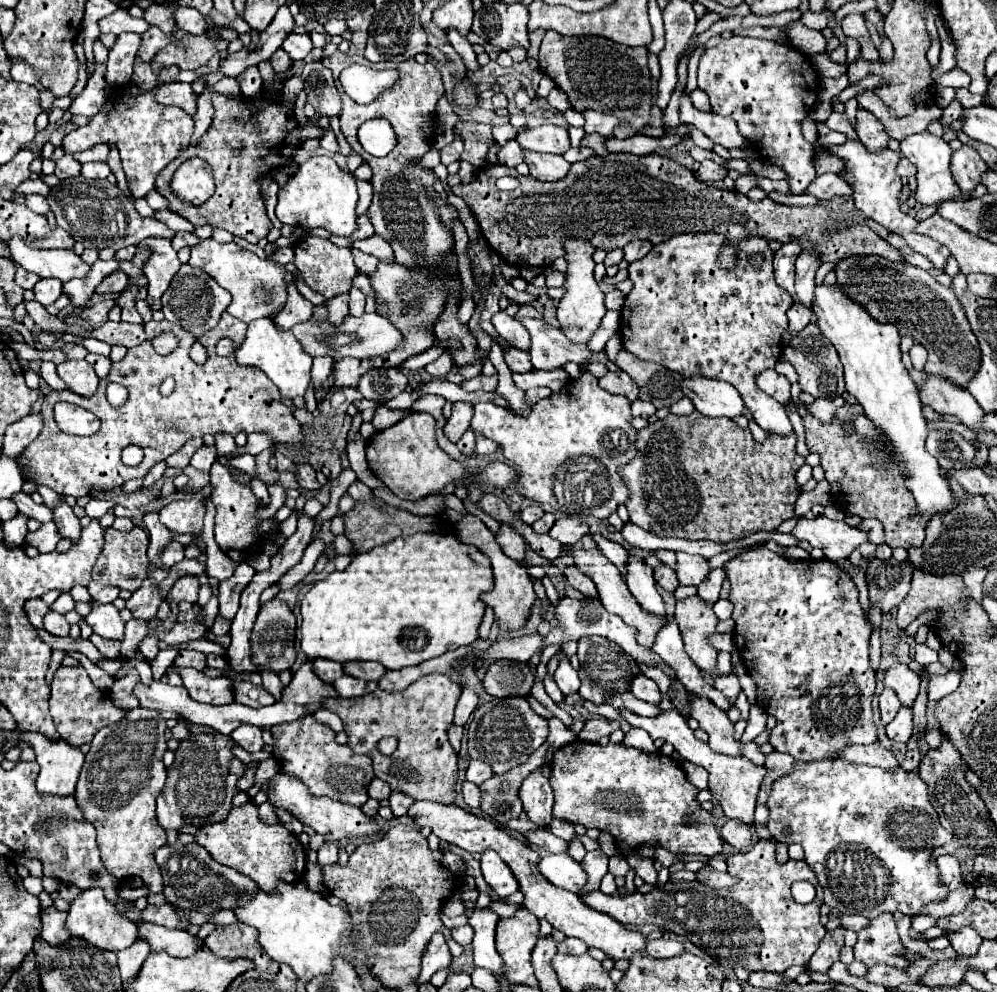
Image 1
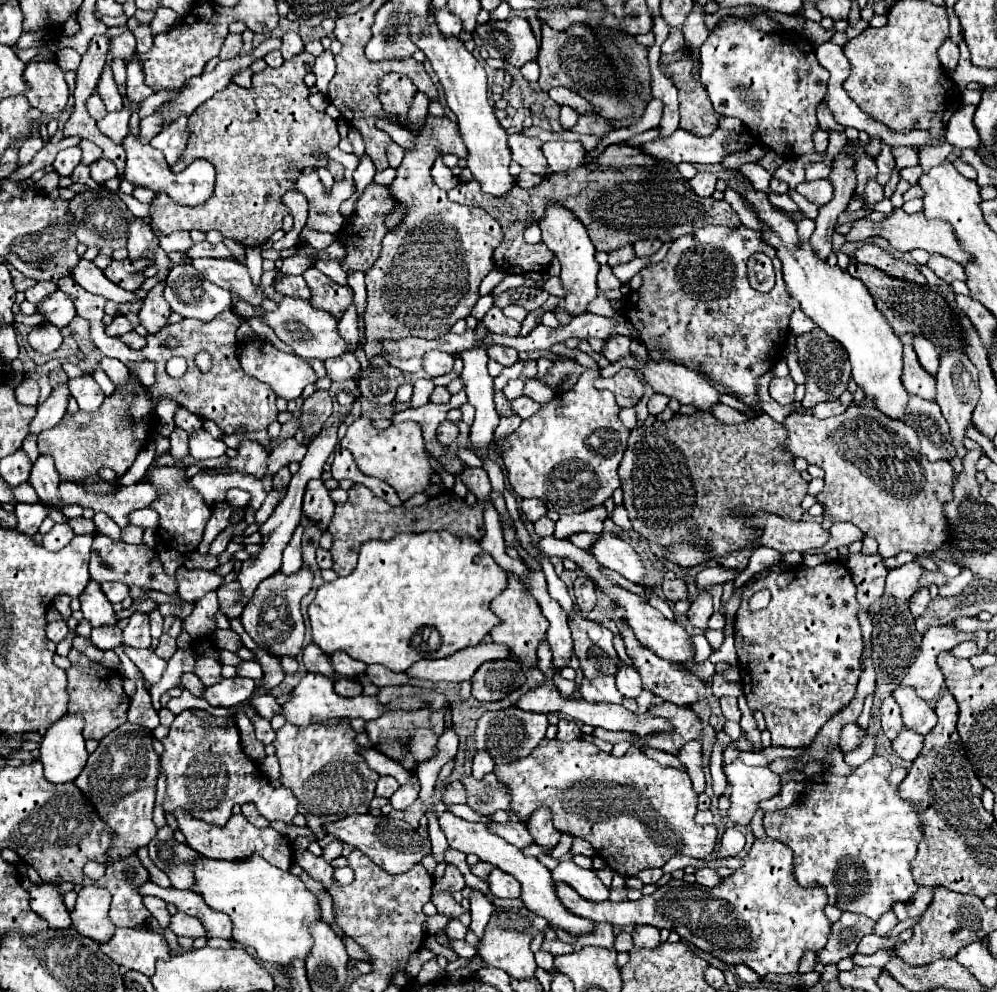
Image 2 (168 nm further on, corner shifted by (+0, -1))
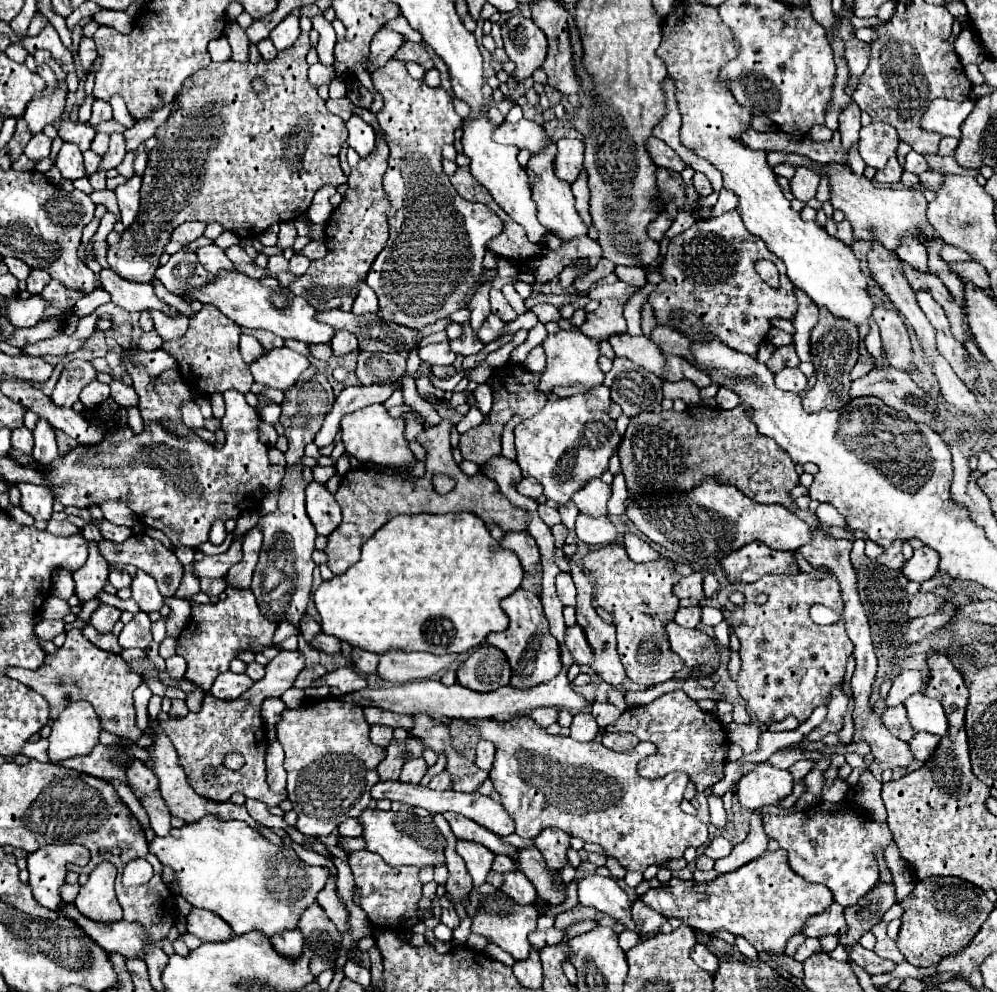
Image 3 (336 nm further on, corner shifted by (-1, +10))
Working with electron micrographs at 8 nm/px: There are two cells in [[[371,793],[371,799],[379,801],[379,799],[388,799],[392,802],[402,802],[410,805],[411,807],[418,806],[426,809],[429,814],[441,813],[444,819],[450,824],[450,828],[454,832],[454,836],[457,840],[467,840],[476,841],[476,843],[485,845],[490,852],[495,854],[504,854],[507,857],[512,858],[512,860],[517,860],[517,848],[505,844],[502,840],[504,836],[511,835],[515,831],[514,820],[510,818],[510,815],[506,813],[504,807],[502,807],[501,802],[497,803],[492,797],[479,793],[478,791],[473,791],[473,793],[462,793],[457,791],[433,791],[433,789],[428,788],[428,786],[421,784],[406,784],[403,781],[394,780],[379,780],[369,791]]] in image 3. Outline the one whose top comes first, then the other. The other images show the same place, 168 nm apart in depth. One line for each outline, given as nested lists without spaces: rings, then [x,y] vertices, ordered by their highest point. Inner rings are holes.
[[[379,780],[369,791],[371,799],[379,801],[379,799],[388,799],[392,802],[402,802],[410,805],[411,807],[418,806],[426,809],[429,814],[436,814],[444,812],[459,813],[471,821],[475,821],[478,825],[482,825],[495,833],[496,836],[503,838],[504,836],[511,835],[515,831],[514,820],[506,813],[501,802],[497,803],[492,797],[473,791],[473,793],[462,793],[457,791],[433,791],[428,786],[421,784],[406,784],[403,781],[394,780]]]
[[[444,812],[443,816],[450,824],[457,840],[476,841],[476,843],[485,845],[492,853],[504,854],[512,860],[517,860],[517,848],[505,844],[501,837],[488,831],[482,825],[478,825],[475,821],[463,817],[459,813]]]

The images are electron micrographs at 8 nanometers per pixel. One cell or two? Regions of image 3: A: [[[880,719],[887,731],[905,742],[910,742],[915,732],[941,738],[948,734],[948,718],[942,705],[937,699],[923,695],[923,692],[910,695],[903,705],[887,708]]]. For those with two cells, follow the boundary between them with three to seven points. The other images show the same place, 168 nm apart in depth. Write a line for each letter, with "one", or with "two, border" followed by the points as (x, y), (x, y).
A: two, border (904, 704), (906, 716), (915, 731)

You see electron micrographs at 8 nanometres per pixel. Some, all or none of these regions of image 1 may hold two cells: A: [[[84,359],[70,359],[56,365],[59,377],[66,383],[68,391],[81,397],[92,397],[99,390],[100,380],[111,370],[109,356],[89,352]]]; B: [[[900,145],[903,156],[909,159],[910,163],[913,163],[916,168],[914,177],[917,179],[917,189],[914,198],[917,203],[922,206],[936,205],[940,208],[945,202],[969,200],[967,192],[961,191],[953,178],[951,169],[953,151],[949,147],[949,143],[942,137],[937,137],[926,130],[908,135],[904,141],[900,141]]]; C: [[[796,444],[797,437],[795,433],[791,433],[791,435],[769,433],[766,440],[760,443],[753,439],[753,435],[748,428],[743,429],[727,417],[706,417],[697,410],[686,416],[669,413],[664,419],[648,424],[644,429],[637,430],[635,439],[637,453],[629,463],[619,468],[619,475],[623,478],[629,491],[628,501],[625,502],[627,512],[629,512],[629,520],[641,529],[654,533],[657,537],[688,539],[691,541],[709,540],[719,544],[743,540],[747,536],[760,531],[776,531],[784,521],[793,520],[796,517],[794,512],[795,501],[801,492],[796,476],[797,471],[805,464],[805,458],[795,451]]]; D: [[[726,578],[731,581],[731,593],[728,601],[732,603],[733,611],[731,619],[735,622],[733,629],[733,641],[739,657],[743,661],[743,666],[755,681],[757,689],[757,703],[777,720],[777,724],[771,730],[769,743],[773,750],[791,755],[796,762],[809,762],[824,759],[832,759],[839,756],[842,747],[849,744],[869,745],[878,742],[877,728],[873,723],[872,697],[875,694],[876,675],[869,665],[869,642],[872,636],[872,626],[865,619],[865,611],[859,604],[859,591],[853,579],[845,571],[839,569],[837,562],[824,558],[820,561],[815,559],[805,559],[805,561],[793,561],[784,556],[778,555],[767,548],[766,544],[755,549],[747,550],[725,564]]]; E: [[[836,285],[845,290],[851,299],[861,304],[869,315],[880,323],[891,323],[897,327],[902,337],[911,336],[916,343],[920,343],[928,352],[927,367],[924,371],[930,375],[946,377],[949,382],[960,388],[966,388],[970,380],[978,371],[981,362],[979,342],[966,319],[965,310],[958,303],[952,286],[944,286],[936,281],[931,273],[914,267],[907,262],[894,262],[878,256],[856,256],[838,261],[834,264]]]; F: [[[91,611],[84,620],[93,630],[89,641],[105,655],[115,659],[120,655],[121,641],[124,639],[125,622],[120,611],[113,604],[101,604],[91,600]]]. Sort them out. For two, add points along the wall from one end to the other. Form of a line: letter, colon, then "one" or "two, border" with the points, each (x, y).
A: two, border (84, 359), (92, 367), (99, 380)
B: one
C: one
D: one
E: one
F: two, border (93, 632), (104, 638), (115, 639), (120, 642)

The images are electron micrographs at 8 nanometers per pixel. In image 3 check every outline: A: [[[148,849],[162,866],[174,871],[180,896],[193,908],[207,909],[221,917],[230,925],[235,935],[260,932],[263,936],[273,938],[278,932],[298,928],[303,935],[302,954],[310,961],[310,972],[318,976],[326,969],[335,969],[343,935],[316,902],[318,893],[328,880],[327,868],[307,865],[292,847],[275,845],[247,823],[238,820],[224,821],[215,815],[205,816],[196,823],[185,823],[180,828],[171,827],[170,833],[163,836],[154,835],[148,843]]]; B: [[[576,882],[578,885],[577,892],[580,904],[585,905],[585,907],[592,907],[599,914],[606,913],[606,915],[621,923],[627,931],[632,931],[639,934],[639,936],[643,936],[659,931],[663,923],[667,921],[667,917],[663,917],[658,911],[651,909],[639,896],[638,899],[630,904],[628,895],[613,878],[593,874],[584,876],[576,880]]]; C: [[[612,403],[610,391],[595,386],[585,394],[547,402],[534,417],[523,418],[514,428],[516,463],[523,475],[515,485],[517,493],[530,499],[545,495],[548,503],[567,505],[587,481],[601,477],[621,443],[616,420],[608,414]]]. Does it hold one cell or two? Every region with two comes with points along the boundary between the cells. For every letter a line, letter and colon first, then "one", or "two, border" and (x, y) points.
A: two, border (315, 902), (311, 903), (300, 914), (296, 923), (297, 927)
B: two, border (631, 904), (630, 913), (639, 933)
C: two, border (523, 477), (532, 477), (542, 487), (543, 494)

